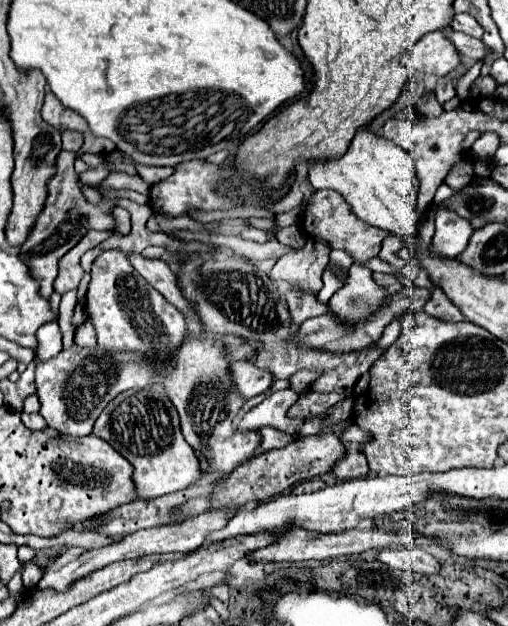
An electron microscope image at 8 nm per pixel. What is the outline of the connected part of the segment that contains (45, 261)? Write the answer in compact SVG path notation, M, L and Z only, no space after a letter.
M67 150L59 152L57 164L55 164L55 176L47 184L49 194L45 200L45 206L39 212L39 216L31 228L31 234L19 246L19 256L23 256L23 260L27 260L27 264L31 264L31 268L35 268L35 276L39 276L39 292L43 292L43 296L47 296L47 298L53 294L53 280L57 276L57 262L61 260L61 256L65 252L69 252L77 244L77 240L81 240L89 230L113 228L111 210L113 210L115 198L129 198L137 204L147 204L147 196L139 194L135 190L103 192L107 202L97 204L97 206L89 204L79 190L79 176L73 170L73 162L75 162L75 152L67 152Z

